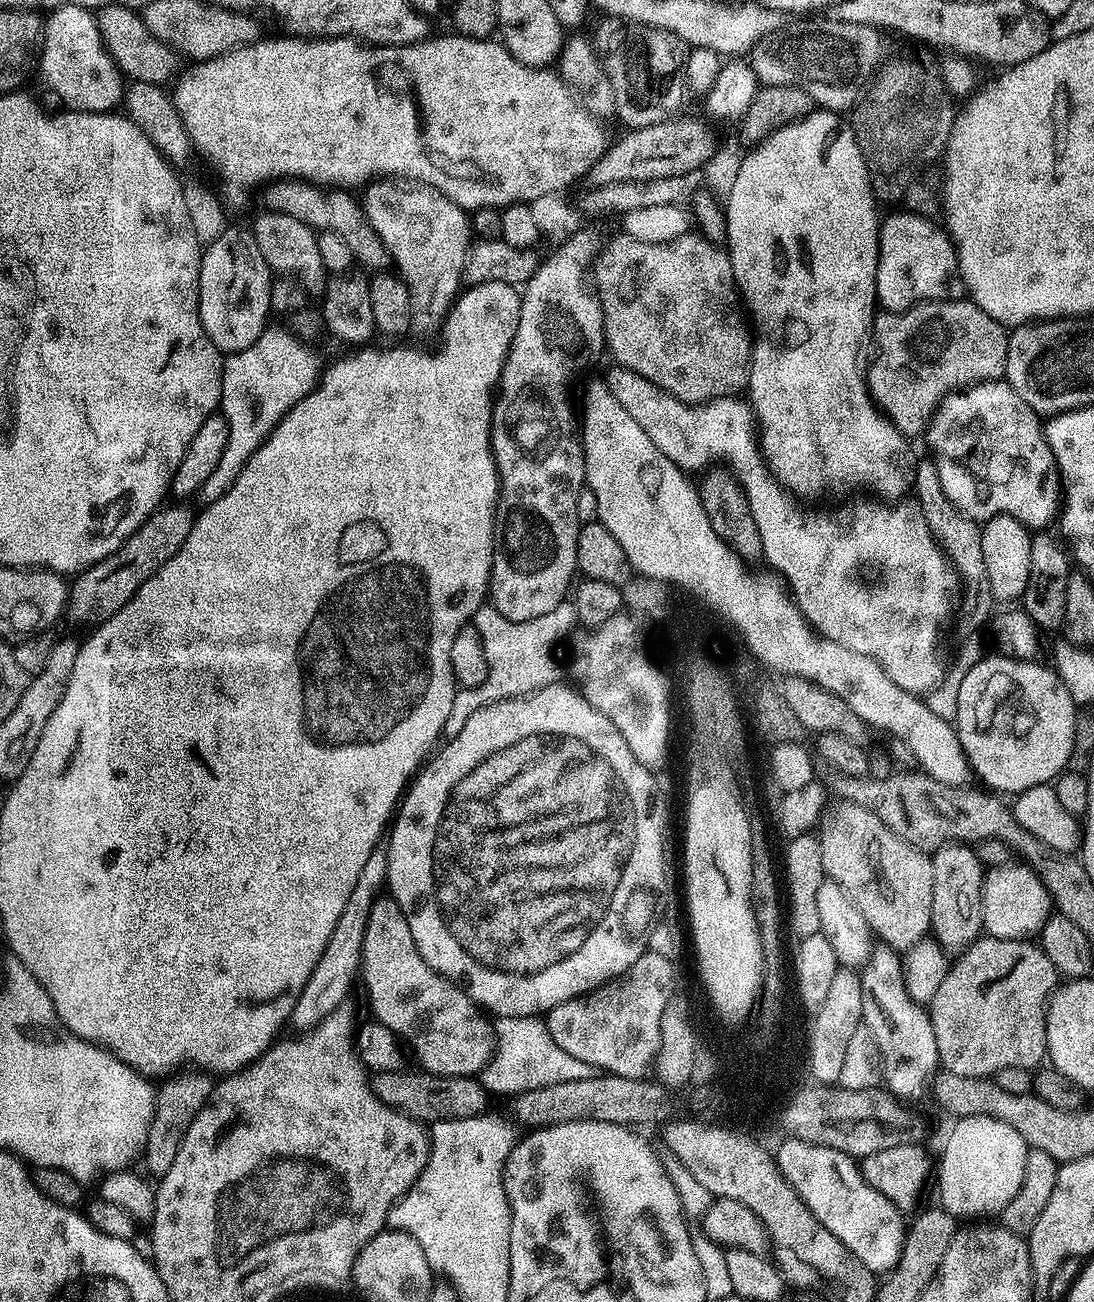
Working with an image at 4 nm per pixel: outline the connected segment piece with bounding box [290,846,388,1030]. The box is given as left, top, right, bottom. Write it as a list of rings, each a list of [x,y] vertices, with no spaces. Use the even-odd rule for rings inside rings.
[[[376,847],[366,858],[366,866],[362,866],[362,874],[358,874],[358,882],[346,901],[342,910],[342,918],[338,918],[334,926],[334,934],[330,934],[330,942],[326,942],[326,950],[322,950],[322,958],[318,958],[318,966],[306,978],[306,986],[302,986],[302,994],[294,1002],[294,1010],[290,1017],[291,1027],[311,1030],[317,1028],[327,1016],[333,1015],[336,1008],[348,996],[352,983],[357,983],[360,968],[360,950],[368,914],[372,903],[378,898],[388,878],[388,853],[383,847]]]

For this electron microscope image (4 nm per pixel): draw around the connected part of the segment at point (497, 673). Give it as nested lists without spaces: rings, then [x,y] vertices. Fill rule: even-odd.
[[[485,602],[472,617],[470,624],[478,630],[482,638],[482,650],[486,650],[488,673],[482,686],[460,688],[457,691],[450,718],[446,718],[443,734],[445,741],[458,738],[458,730],[466,726],[466,718],[470,718],[474,710],[482,710],[482,706],[490,706],[494,702],[528,696],[531,692],[557,683],[561,676],[560,664],[556,661],[556,647],[567,638],[572,627],[577,627],[578,621],[572,602],[554,606],[550,614],[542,614],[542,618],[530,618],[526,622],[514,622],[498,614],[498,610],[493,608],[491,603]]]

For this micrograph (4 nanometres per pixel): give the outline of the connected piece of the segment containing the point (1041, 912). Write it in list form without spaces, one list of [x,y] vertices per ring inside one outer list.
[[[1023,862],[989,867],[984,873],[983,890],[983,931],[989,936],[1003,940],[1026,940],[1035,937],[1049,916],[1053,915],[1052,897],[1048,895],[1046,886],[1042,886],[1039,878]]]

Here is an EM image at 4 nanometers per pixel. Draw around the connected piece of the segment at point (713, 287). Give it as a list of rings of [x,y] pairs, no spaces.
[[[620,234],[617,240],[605,245],[604,251],[597,257],[594,266],[594,290],[600,297],[602,314],[604,315],[604,343],[607,351],[617,365],[622,368],[634,370],[634,374],[642,374],[654,386],[666,390],[674,398],[684,404],[706,404],[710,400],[717,400],[723,396],[739,397],[748,386],[748,371],[752,365],[753,333],[750,331],[749,321],[746,319],[745,309],[742,307],[741,297],[738,295],[734,266],[730,262],[727,251],[719,243],[710,241],[699,234],[689,234],[671,240],[665,244],[651,244],[638,242],[638,238],[630,238],[627,234]]]

